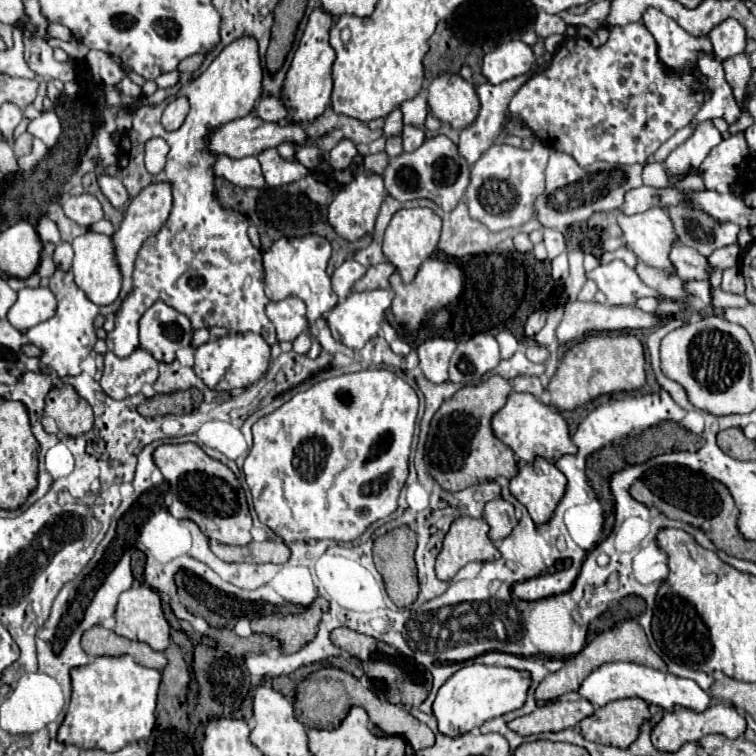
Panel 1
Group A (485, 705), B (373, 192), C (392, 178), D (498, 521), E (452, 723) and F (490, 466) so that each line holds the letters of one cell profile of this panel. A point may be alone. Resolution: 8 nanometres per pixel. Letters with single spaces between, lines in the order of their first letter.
A E
B
C
D
F

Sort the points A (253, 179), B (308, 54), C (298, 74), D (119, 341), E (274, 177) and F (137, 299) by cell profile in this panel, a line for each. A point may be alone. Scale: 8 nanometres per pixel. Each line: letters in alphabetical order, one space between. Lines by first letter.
A
B C
D F
E

